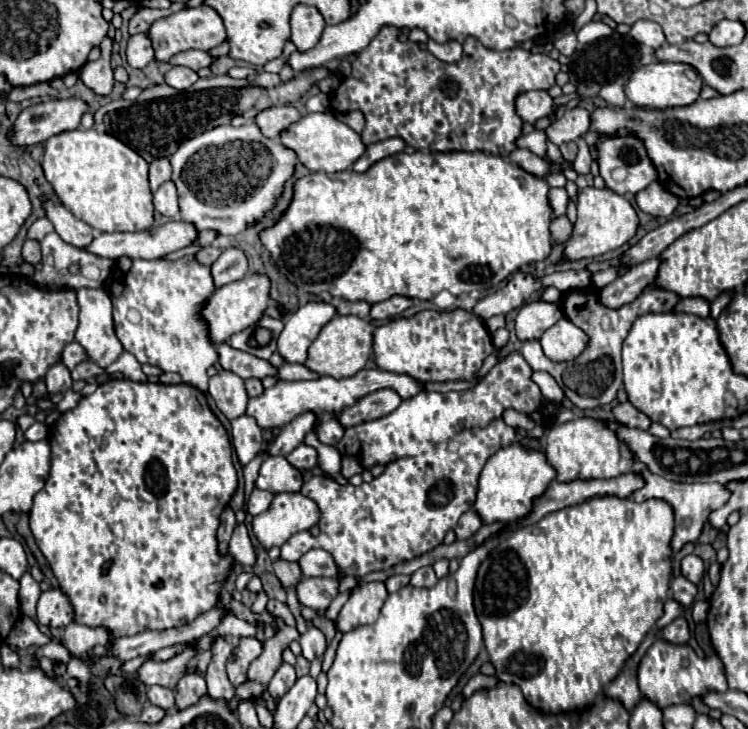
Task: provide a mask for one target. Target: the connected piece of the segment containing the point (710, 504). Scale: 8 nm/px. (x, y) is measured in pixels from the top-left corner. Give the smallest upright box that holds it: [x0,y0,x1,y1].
[633,461,731,553]

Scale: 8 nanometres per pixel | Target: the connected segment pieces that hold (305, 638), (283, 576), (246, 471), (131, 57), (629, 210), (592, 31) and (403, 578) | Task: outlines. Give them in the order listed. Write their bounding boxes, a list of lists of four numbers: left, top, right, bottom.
[[299,627,327,661],[273,557,303,589],[243,449,268,512],[127,33,155,69],[565,187,639,259],[577,21,613,45],[385,575,409,593]]

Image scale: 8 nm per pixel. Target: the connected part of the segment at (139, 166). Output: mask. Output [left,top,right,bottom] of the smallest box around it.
[43,129,153,233]

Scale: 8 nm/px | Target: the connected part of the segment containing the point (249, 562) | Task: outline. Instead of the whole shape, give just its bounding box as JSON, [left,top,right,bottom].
[229,525,255,569]

